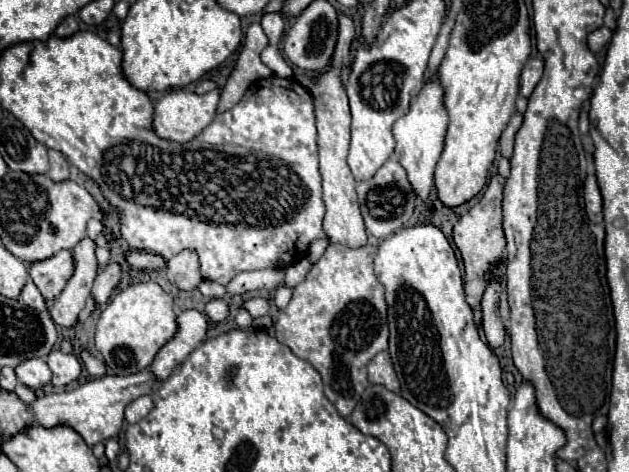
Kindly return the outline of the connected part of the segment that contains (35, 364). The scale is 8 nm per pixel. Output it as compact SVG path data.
M31 358L21 362L17 368L17 380L31 390L41 390L51 382L51 370L43 358Z

